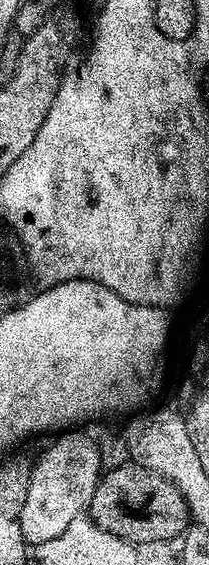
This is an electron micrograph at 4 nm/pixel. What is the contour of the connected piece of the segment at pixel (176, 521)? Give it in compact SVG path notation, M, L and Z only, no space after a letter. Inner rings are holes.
M136 464L128 465L117 466L114 470L106 469L102 473L87 511L88 517L99 528L132 542L138 548L149 542L170 543L177 537L180 539L191 524L191 515L182 494L171 485L170 488L163 488L167 494L165 502L149 502L151 496L147 494L147 484L155 484L157 480L151 478L151 472L147 468Z

